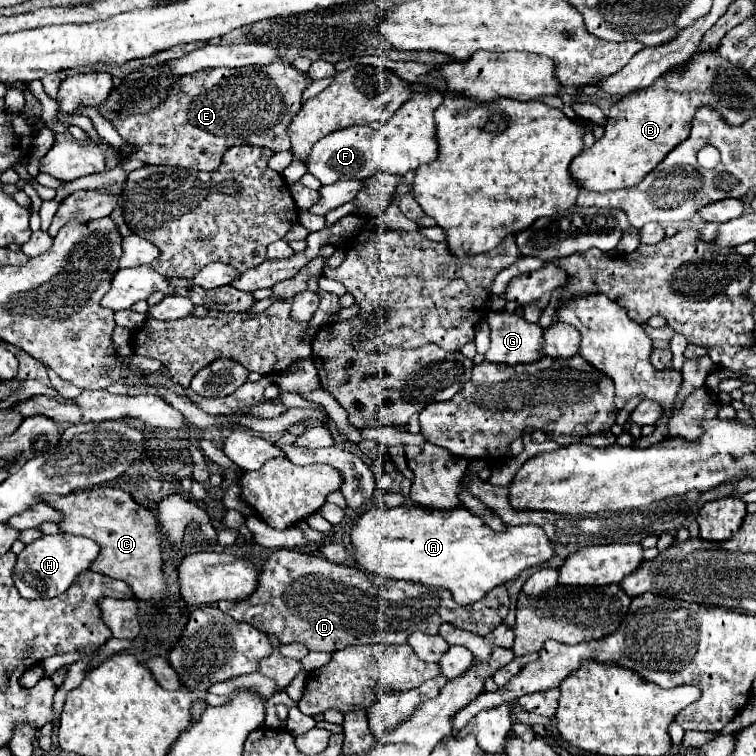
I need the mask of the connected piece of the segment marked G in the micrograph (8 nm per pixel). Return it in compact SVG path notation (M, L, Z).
M490 314L490 348L484 354L488 362L494 364L528 364L542 358L538 354L538 342L542 342L542 328L538 324L530 324L516 314Z

